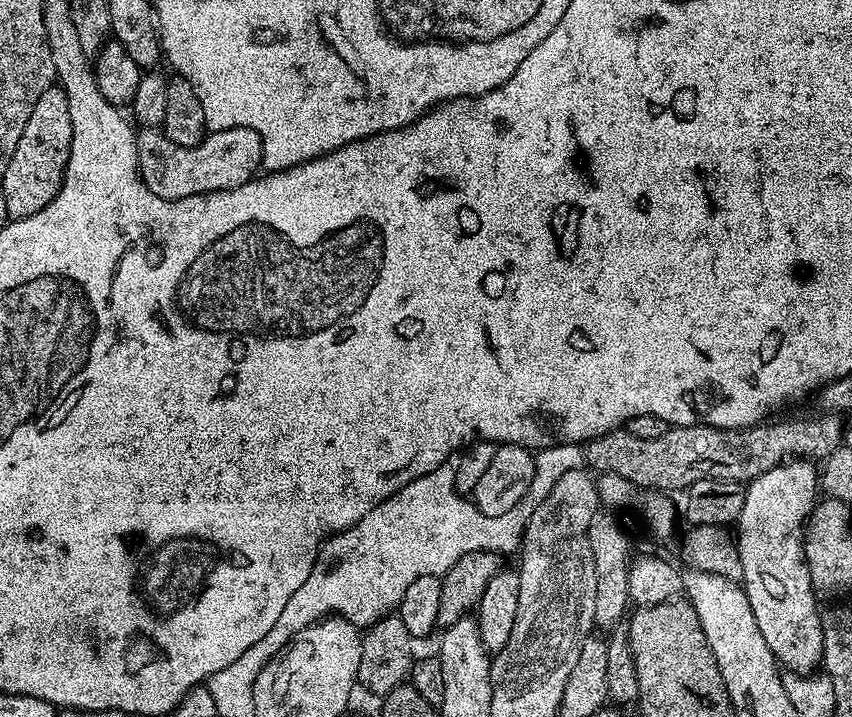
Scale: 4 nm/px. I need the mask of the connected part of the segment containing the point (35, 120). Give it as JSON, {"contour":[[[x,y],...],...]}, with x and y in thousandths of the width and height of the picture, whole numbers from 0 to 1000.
{"contour":[[[69,120],[55,123],[45,142],[40,142],[40,153],[35,153],[31,181],[26,181],[26,192],[21,192],[21,204],[16,204],[16,215],[2,248],[2,271],[7,276],[7,293],[14,307],[45,298],[45,293],[53,290],[68,271],[82,220],[83,197],[80,132]]]}

